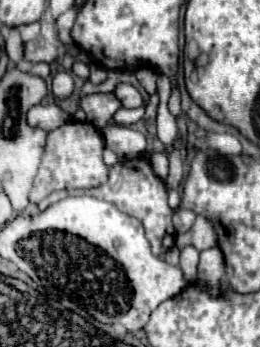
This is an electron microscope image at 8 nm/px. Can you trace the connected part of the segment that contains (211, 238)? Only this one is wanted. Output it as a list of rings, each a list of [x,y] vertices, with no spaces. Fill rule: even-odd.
[[[198,215],[190,231],[176,237],[178,249],[182,249],[186,245],[192,245],[199,251],[217,246],[216,232],[212,223],[205,217]]]

